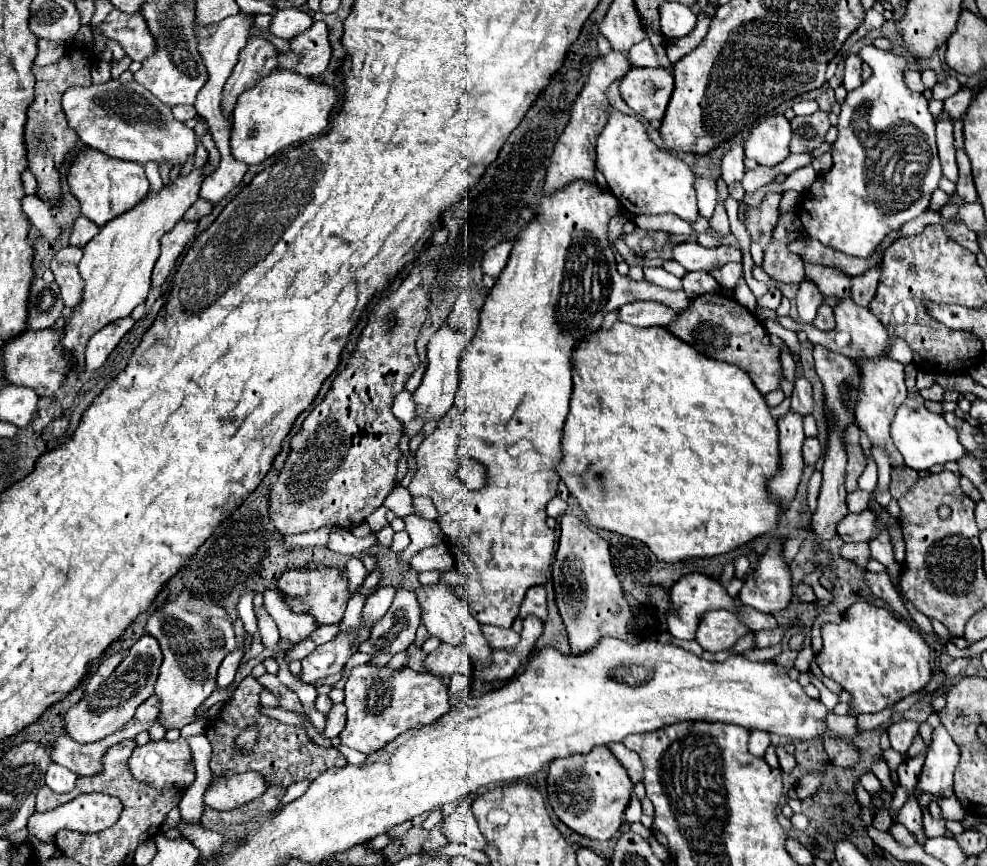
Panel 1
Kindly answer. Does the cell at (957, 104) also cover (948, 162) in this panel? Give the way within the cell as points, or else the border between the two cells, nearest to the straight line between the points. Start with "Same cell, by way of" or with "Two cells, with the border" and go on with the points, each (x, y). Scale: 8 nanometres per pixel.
Two cells, with the border (943, 116), (950, 118), (953, 121)

